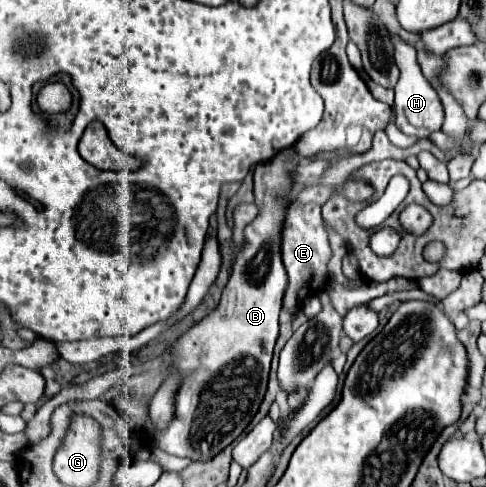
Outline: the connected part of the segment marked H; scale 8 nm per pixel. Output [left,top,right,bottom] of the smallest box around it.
[393,39,443,139]

